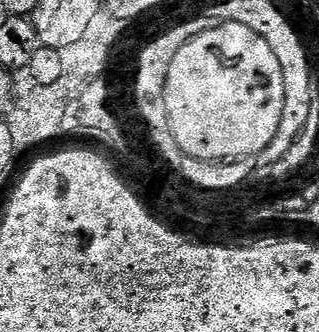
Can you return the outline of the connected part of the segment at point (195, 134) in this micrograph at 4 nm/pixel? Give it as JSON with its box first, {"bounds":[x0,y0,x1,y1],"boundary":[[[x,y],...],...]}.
{"bounds":[166,23,284,162],"boundary":[[[219,23],[217,27],[192,38],[176,54],[176,58],[172,58],[172,66],[168,66],[166,105],[168,106],[170,135],[177,151],[181,152],[183,157],[211,162],[233,162],[247,158],[258,158],[261,157],[263,150],[270,145],[272,138],[276,138],[276,130],[280,130],[280,114],[284,111],[284,74],[280,74],[280,62],[276,62],[276,54],[272,54],[272,46],[268,46],[268,42],[264,42],[264,38],[260,38],[260,34],[248,30],[248,26]]]}

